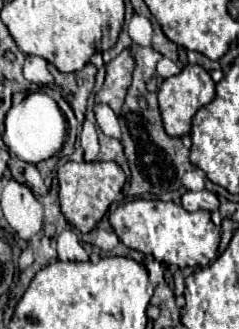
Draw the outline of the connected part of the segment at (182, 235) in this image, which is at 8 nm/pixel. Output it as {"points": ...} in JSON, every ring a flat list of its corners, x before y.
{"points":[[133,200,121,204,109,214,109,222,125,246,143,254,151,254,155,260,163,264,175,264,179,268,207,266,211,260,215,260,221,240,221,228,211,222,211,214,207,210,187,212,175,202,163,200]]}

